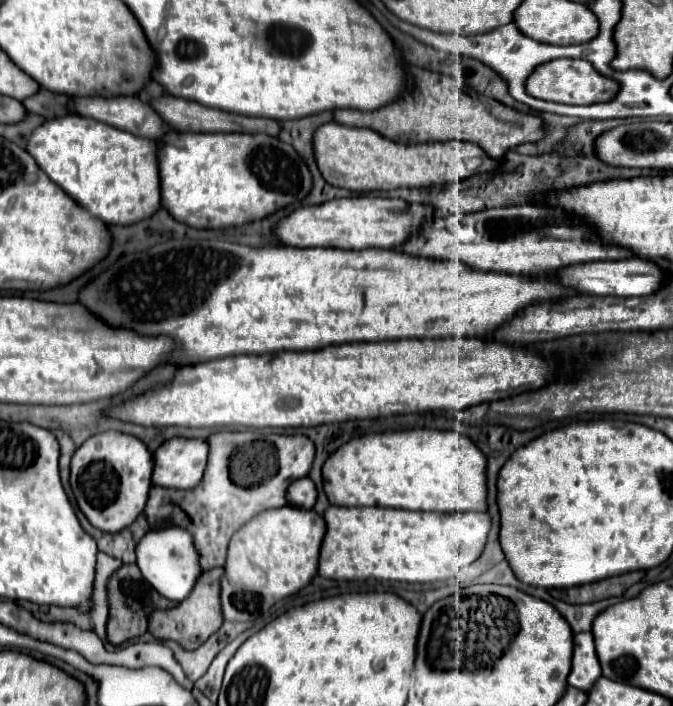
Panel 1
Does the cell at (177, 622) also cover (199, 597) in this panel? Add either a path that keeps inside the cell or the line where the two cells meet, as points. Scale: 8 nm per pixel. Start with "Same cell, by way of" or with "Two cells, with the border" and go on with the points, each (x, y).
Same cell, by way of (185, 609)

